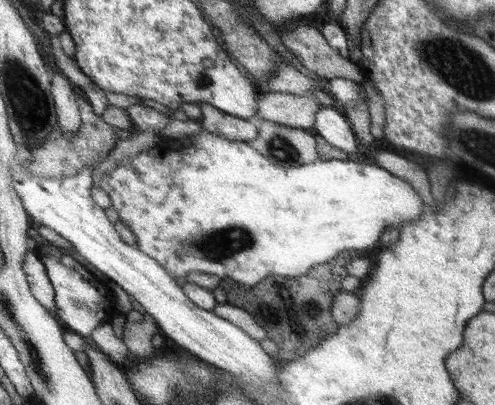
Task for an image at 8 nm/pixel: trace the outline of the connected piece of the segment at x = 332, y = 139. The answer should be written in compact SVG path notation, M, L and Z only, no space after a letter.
M324 106L318 109L315 116L314 130L330 145L340 148L347 154L358 151L357 138L353 132L352 124L340 109Z

